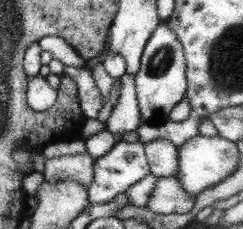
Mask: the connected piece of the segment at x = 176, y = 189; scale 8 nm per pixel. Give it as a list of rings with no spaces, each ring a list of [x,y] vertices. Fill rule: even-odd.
[[[156,178],[150,196],[146,198],[146,207],[150,213],[187,213],[194,205],[196,195],[188,195],[174,178]]]

